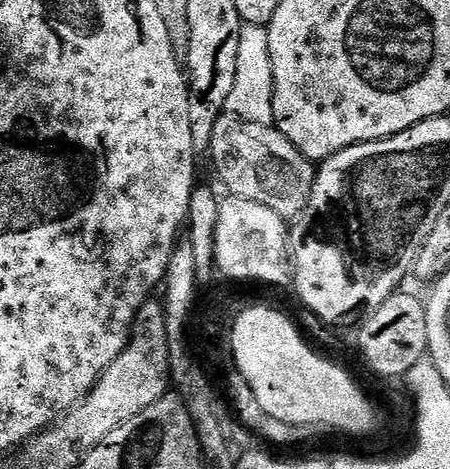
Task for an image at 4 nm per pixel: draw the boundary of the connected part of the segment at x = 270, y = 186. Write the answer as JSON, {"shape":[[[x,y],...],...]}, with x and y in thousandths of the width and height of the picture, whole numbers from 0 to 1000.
{"shape":[[[496,239],[478,258],[471,271],[471,292],[467,296],[464,341],[476,341],[476,360],[484,367],[484,377],[493,384],[493,394],[504,414],[533,424],[558,426],[560,433],[587,435],[613,450],[633,467],[660,463],[671,443],[680,439],[680,418],[689,412],[691,380],[680,377],[684,345],[620,275],[607,267],[580,267],[567,258],[547,258],[524,241]]]}

